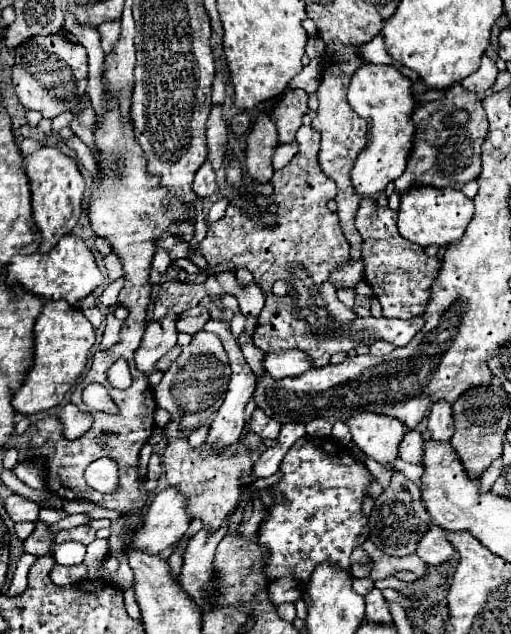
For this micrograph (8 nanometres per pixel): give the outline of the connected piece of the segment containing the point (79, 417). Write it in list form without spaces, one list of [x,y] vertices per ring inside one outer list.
[[[66,404],[60,410],[60,420],[64,424],[64,436],[68,440],[78,440],[92,426],[92,418],[88,412],[80,412],[74,404]]]

